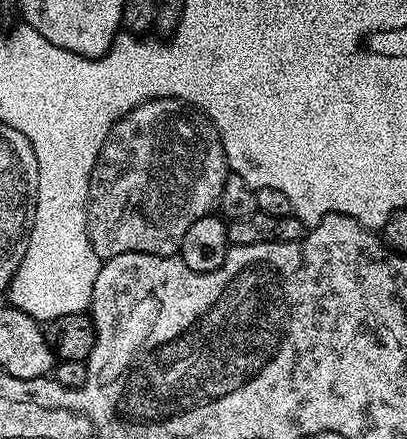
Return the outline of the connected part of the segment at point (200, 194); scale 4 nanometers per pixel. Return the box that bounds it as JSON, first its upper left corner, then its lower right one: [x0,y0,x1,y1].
[88,97,229,259]

